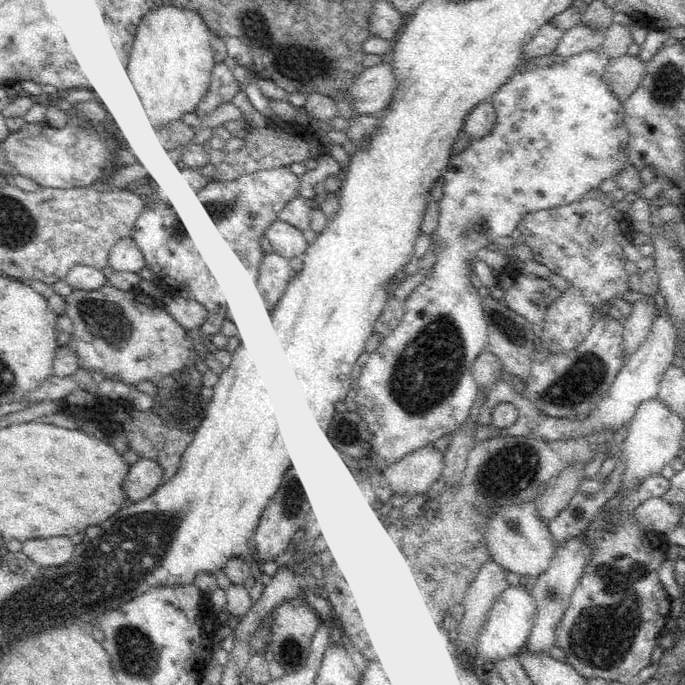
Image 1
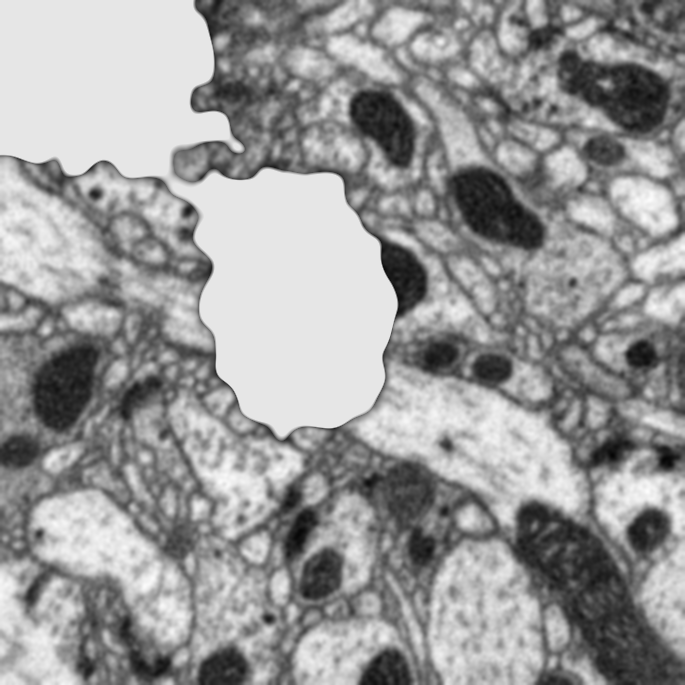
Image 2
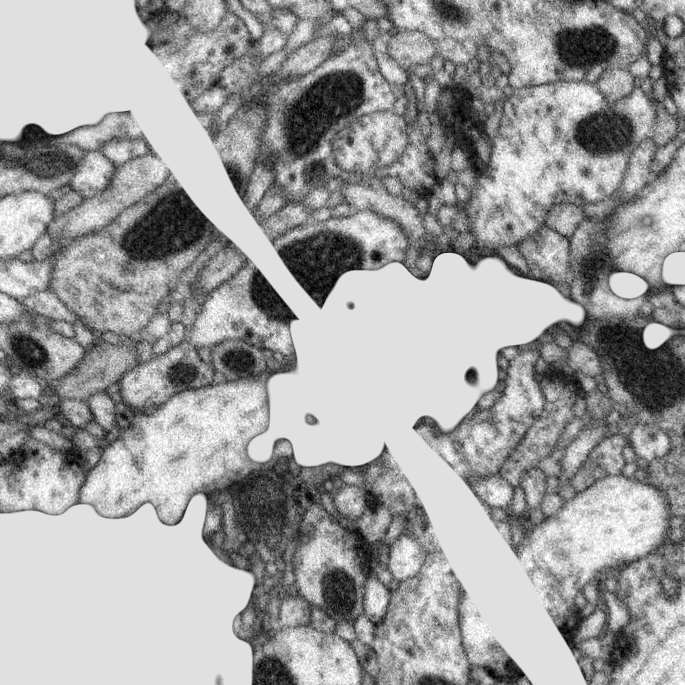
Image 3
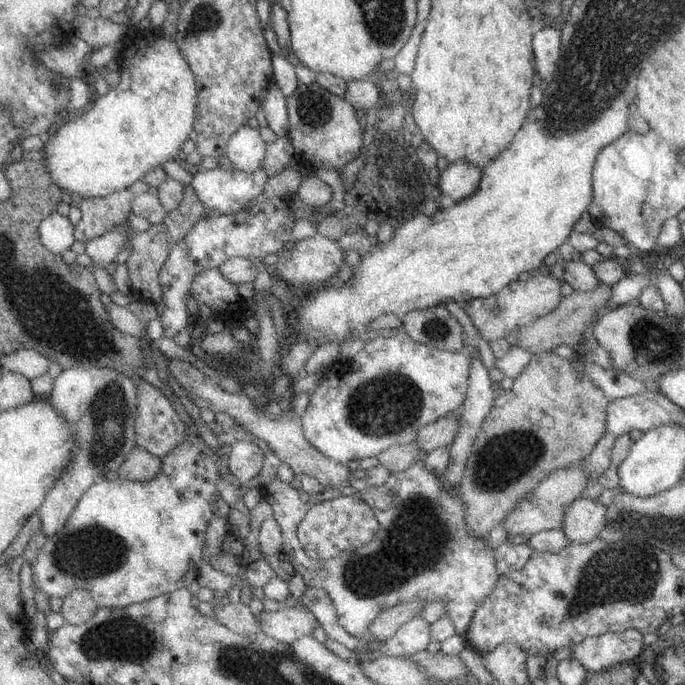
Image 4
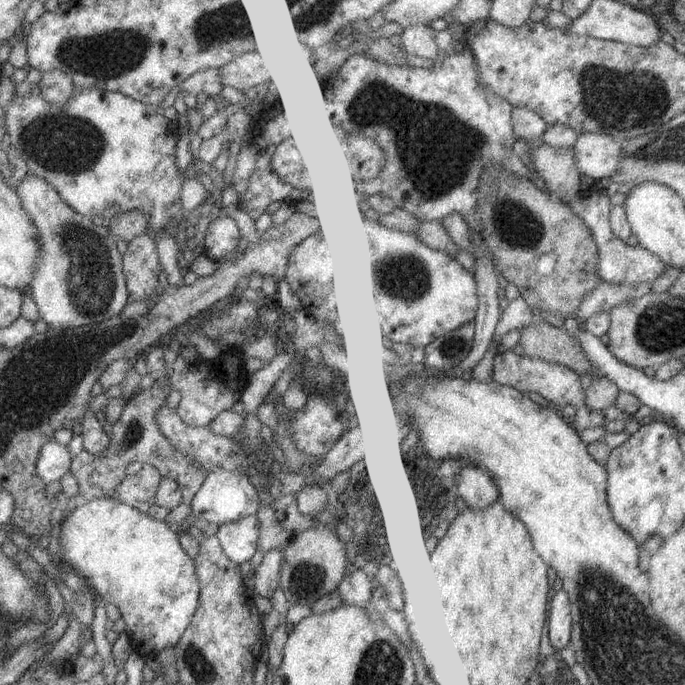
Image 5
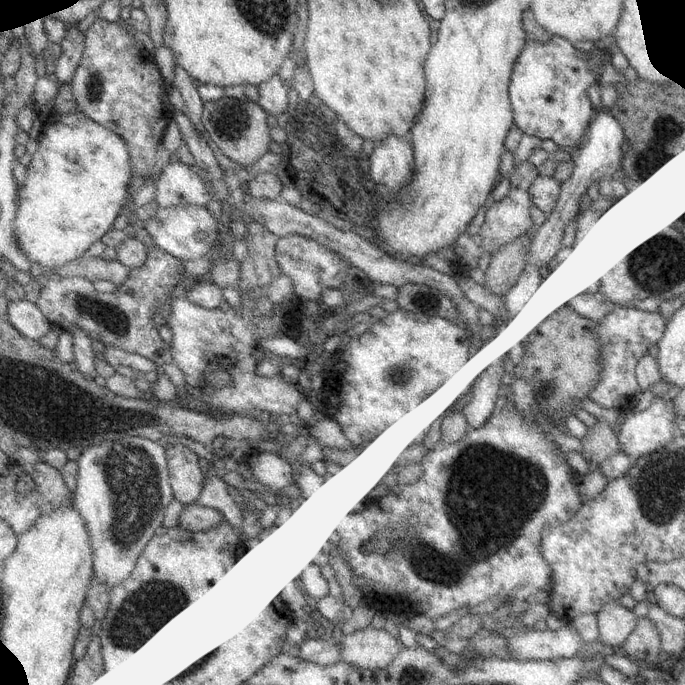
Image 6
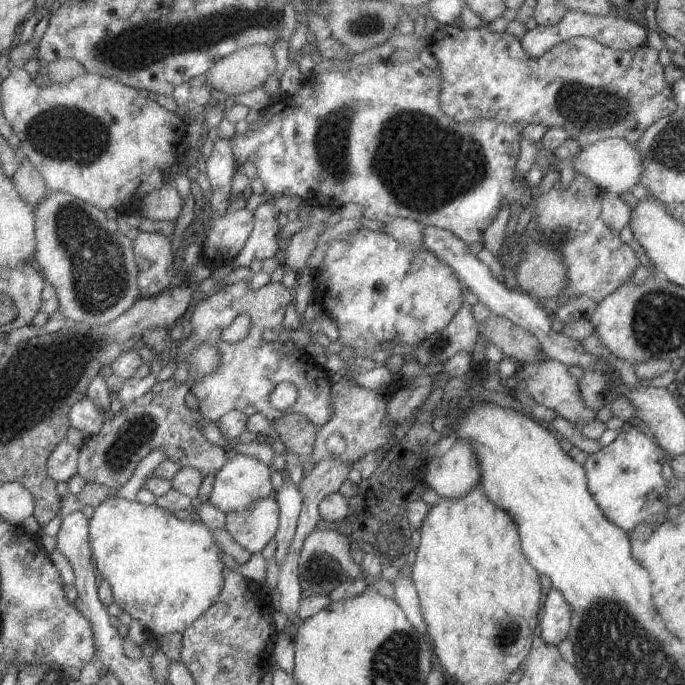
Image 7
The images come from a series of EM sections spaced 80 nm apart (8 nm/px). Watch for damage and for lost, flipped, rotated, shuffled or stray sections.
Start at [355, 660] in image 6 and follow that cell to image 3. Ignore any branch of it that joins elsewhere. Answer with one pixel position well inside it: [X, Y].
[407, 49]

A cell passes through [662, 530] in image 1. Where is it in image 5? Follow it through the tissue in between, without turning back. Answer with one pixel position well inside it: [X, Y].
[512, 7]

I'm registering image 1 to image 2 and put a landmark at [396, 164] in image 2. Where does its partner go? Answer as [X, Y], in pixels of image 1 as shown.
[538, 392]

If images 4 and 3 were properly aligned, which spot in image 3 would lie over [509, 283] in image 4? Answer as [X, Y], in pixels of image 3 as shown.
[166, 402]

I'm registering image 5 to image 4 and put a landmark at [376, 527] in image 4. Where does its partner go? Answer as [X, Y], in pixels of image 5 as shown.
[389, 152]

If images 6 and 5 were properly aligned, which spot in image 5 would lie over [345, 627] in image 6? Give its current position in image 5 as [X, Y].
[220, 103]

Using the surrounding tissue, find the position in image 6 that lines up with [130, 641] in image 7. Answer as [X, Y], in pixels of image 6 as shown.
[29, 127]

